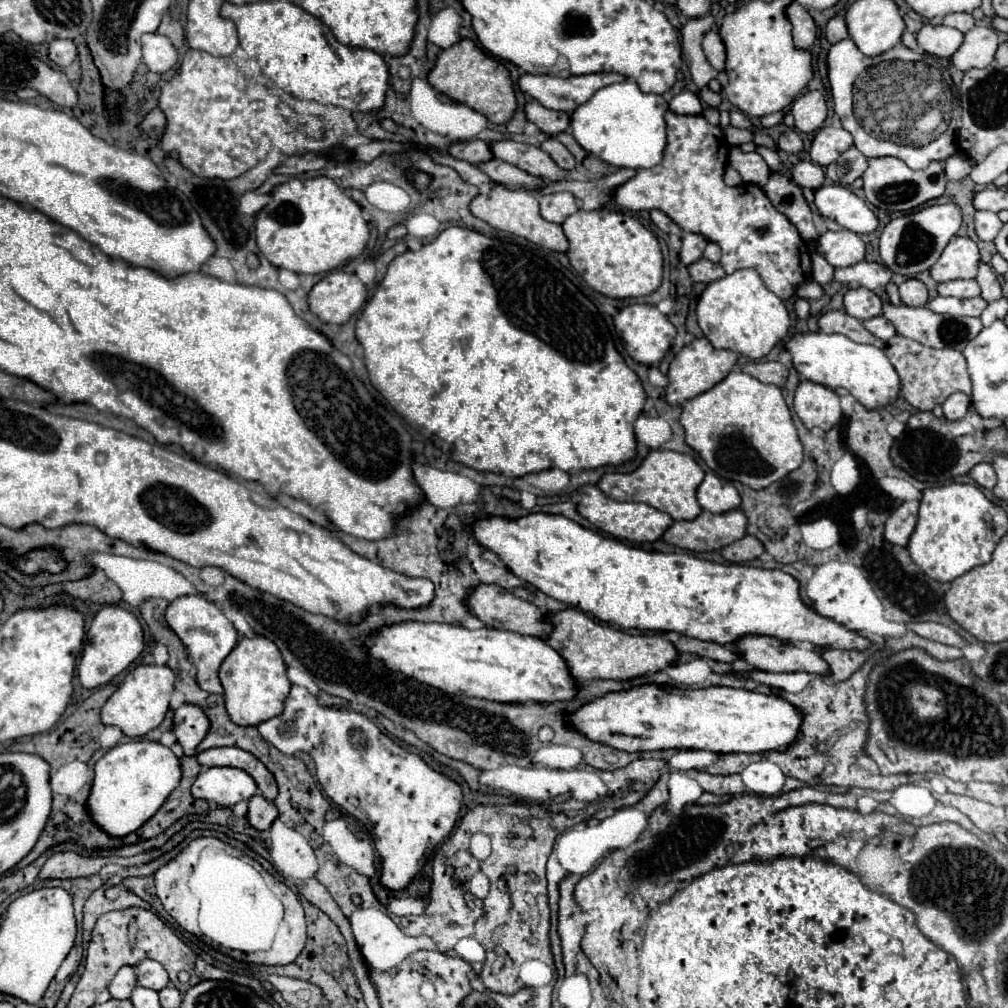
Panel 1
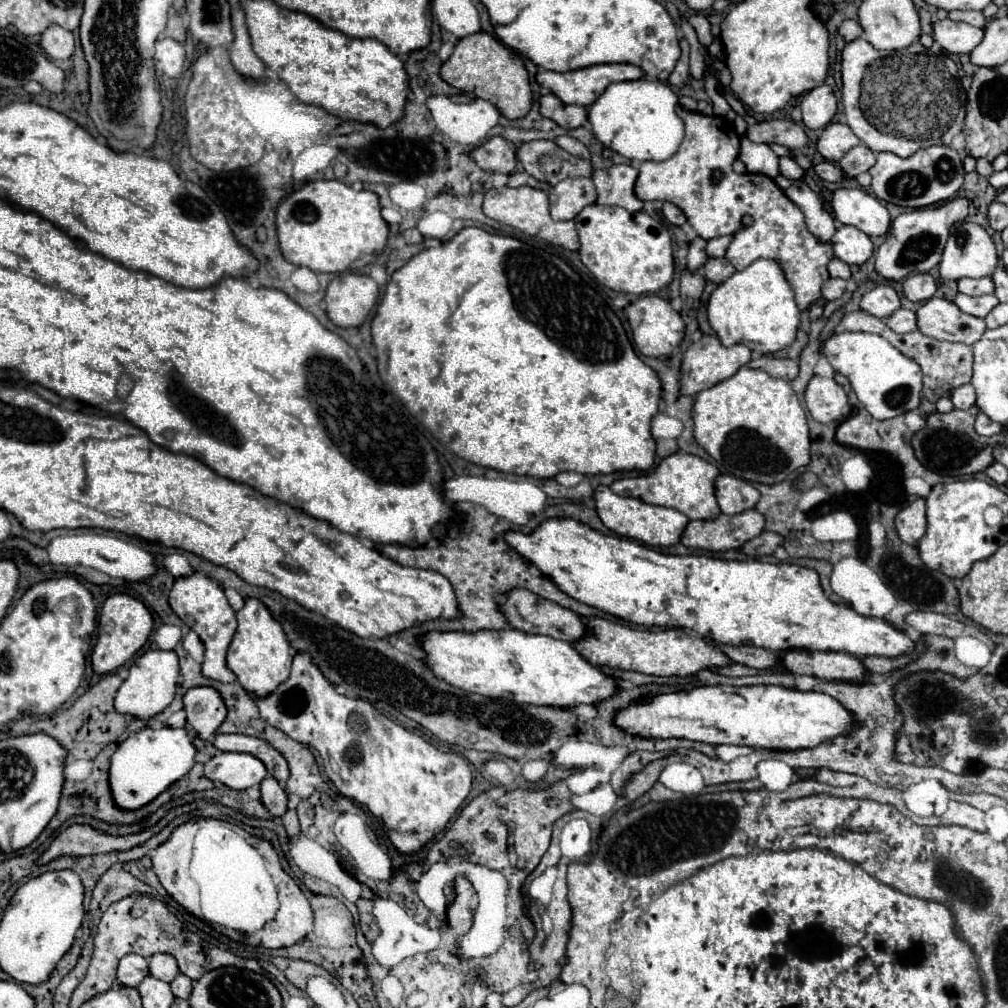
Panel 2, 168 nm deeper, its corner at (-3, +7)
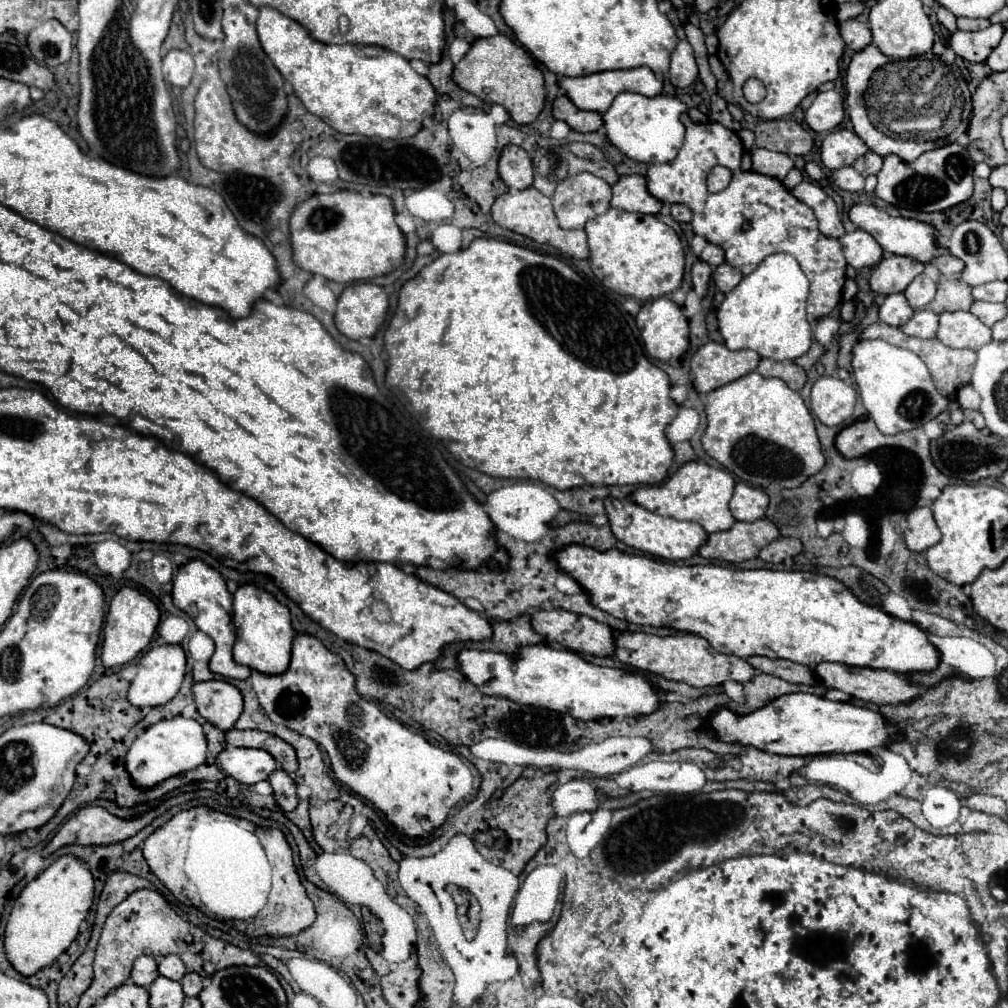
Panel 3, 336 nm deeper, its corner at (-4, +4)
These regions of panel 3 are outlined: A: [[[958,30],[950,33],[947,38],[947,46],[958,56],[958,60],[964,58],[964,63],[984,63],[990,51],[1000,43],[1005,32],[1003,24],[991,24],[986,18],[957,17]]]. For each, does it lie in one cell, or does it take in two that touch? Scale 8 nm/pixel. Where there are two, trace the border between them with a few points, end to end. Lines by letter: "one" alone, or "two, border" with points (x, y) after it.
A: two, border (991, 25), (971, 31), (958, 30)

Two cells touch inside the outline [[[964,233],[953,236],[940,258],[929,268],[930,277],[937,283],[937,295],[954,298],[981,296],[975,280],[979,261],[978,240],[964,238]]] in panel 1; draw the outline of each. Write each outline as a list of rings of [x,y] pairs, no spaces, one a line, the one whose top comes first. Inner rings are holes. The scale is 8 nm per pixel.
[[[964,233],[953,236],[940,258],[929,268],[930,277],[936,283],[948,280],[975,279],[979,261],[983,256],[978,254],[978,240],[964,238]]]
[[[975,279],[948,280],[937,283],[937,295],[954,298],[975,298],[981,296],[981,290]]]

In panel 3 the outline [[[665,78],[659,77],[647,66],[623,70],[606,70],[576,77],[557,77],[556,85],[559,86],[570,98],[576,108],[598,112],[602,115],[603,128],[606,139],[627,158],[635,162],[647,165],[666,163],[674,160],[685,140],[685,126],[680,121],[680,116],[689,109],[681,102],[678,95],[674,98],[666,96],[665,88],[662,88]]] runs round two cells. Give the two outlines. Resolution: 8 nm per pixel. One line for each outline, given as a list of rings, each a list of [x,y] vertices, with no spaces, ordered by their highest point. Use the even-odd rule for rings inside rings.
[[[647,66],[606,70],[585,76],[557,77],[556,79],[556,85],[566,93],[565,96],[570,98],[576,108],[598,112],[598,114],[604,114],[620,92],[636,92],[649,97],[657,96],[665,91],[665,88],[662,88],[662,82],[665,82],[665,78],[654,74]]]
[[[666,91],[651,97],[636,92],[620,92],[608,110],[601,114],[606,139],[635,162],[651,165],[674,160],[685,140],[685,126],[680,116],[689,108],[678,95],[674,98],[666,95]]]

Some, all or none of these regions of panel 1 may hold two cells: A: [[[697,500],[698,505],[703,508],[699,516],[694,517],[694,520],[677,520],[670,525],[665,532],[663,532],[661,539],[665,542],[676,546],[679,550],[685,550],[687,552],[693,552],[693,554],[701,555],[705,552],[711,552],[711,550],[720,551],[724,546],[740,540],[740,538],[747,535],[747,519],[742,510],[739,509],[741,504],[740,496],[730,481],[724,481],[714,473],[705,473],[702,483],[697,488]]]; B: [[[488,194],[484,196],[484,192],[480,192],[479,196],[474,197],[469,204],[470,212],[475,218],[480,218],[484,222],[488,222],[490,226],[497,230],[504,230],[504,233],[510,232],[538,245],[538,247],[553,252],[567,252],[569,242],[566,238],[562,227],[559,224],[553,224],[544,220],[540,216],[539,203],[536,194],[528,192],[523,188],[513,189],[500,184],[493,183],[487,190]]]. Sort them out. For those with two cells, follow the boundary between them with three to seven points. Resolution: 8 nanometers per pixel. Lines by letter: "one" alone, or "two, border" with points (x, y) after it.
A: two, border (738, 509), (734, 508), (722, 513), (713, 513), (707, 509), (703, 510)
B: one

